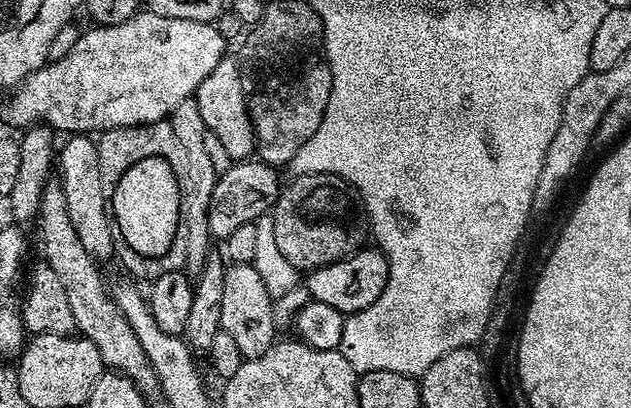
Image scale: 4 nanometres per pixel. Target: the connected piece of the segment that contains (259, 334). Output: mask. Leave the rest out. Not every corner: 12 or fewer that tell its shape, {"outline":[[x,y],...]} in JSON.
{"outline":[[230,264],[222,330],[243,358],[276,343],[275,299],[253,264]]}

